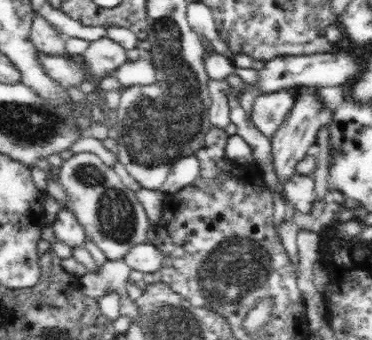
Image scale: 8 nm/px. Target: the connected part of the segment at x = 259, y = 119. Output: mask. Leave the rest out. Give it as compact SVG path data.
M290 89L258 94L250 117L257 129L270 138L279 129L291 107Z

